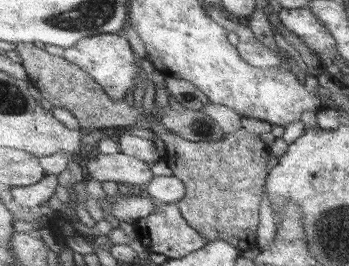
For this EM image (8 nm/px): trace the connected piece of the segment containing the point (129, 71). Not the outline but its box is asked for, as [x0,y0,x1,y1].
[44,33,141,100]

